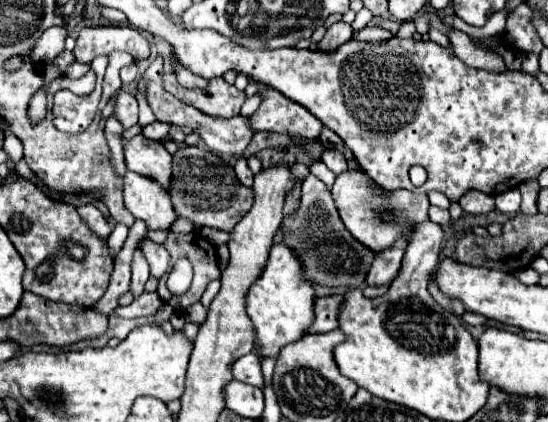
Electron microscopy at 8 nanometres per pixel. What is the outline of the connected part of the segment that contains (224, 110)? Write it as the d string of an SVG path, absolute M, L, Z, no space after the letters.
M164 74L164 88L174 94L178 100L192 104L194 108L210 114L210 116L238 116L240 108L246 100L244 92L236 90L236 86L228 84L222 76L210 80L208 88L184 88L178 84L174 74Z

